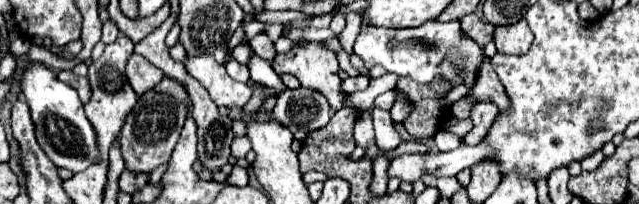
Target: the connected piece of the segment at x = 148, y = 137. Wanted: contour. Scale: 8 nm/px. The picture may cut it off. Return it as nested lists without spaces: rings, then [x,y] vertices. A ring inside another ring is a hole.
[[[150,89],[144,95],[140,95],[134,109],[126,115],[124,127],[118,137],[122,145],[122,157],[126,161],[126,169],[134,173],[150,173],[158,165],[170,161],[172,149],[178,143],[186,115],[188,115],[188,103],[182,103],[168,93],[158,93]]]

